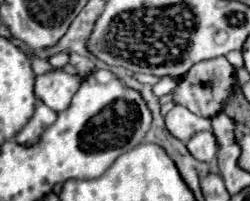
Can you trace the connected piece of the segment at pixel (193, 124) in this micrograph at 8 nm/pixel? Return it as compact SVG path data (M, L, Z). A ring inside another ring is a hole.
M172 107L166 117L166 129L180 141L188 141L194 133L198 131L204 131L204 129L210 129L210 119L204 119L204 117L198 117L194 115L192 111L188 111L186 107Z

